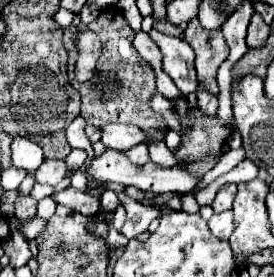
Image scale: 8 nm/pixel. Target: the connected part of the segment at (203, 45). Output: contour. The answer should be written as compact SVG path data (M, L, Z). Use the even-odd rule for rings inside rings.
M196 18L184 30L184 42L188 42L196 54L194 68L198 76L198 88L212 92L218 96L220 88L216 82L218 66L228 58L228 44L220 30L206 30L202 28Z

